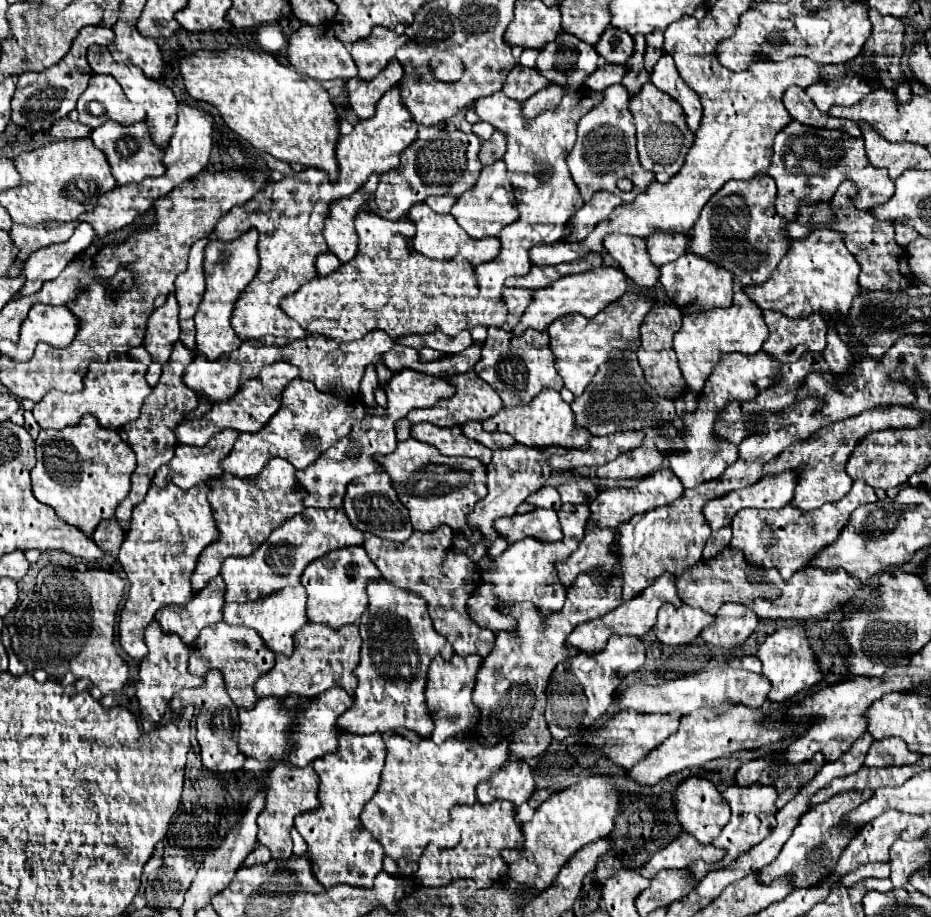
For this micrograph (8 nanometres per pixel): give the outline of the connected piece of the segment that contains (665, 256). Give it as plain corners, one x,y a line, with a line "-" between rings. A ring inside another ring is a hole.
652,234
648,238
648,254
654,260
654,264
662,266
682,256
688,250
686,242
688,242
688,236
674,234
674,238
670,238
670,234

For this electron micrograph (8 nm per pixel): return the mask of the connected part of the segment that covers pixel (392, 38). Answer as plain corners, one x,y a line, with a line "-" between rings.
374,26
370,38
352,44
350,54
358,66
360,80
372,80
394,58
394,52
408,41
405,34
398,35
387,28

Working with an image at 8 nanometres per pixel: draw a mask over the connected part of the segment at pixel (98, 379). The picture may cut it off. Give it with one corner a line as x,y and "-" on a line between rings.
110,354
108,362
92,362
84,376
84,390
74,394
64,394
58,390
50,390
46,398
42,398
34,406
34,418
42,428
62,430
66,426
76,426
84,414
96,416
100,426
110,430
120,430
124,424
134,422
140,416
140,408
144,398
152,392
146,382
148,366
132,360
130,354

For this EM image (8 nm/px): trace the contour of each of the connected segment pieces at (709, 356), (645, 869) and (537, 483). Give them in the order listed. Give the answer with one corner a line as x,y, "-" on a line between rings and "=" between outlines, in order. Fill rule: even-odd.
738,290
738,294
734,294
734,304
730,308
712,308
706,312
684,316
682,330
674,336
674,350
688,388
700,392
722,354
756,354
760,352
766,338
768,326
762,318
762,310
754,300
750,300
746,294
742,294
742,290
=
680,832
680,836
670,842
660,852
652,854
652,858
642,866
640,874
644,878
654,878
664,868
686,868
688,864
703,860
706,863
717,863
725,856
725,851
717,849
713,845
704,846
696,842
690,834
-
712,848
714,854
706,854
706,849
=
514,444
510,450
496,450
494,456
492,456
492,462
488,464
486,468
486,474
488,474
488,480
486,480
486,486
488,486
488,496
478,502
478,506
474,508
474,512
470,514
470,524
472,526
478,526
486,538
486,542
482,546
470,546
460,534
454,534
454,544
456,544
456,550
462,550
464,554
468,554
468,558
478,564
480,558
486,554
486,548
492,544
492,540
498,538
498,534
494,534
494,520
496,518
508,518
508,516
514,516
516,514
516,508
536,490
540,490
548,476
552,474
552,466
548,464
548,458
550,458
550,448
546,450
530,450
528,446
518,446

